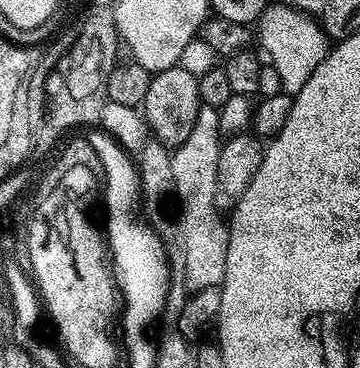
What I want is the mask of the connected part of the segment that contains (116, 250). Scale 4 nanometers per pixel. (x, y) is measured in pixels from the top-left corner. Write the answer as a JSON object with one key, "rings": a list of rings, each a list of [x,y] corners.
{"rings":[[[100,128],[87,131],[87,140],[102,162],[102,202],[112,206],[112,219],[106,229],[106,246],[110,251],[110,262],[114,267],[114,277],[122,295],[122,325],[134,336],[149,333],[148,325],[155,323],[164,311],[164,301],[168,295],[168,257],[160,238],[152,227],[138,220],[137,209],[140,201],[140,175],[135,161],[132,162],[123,146]]]}

